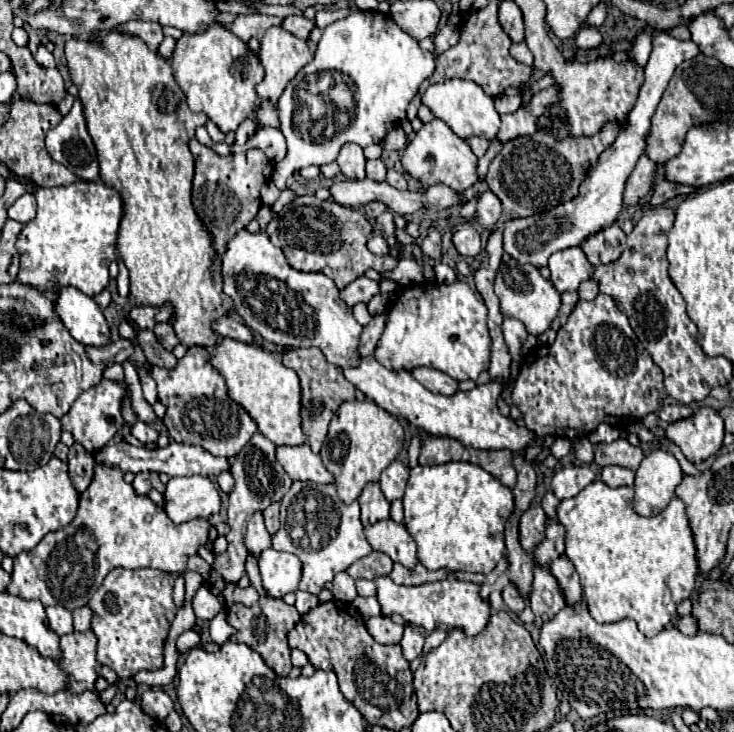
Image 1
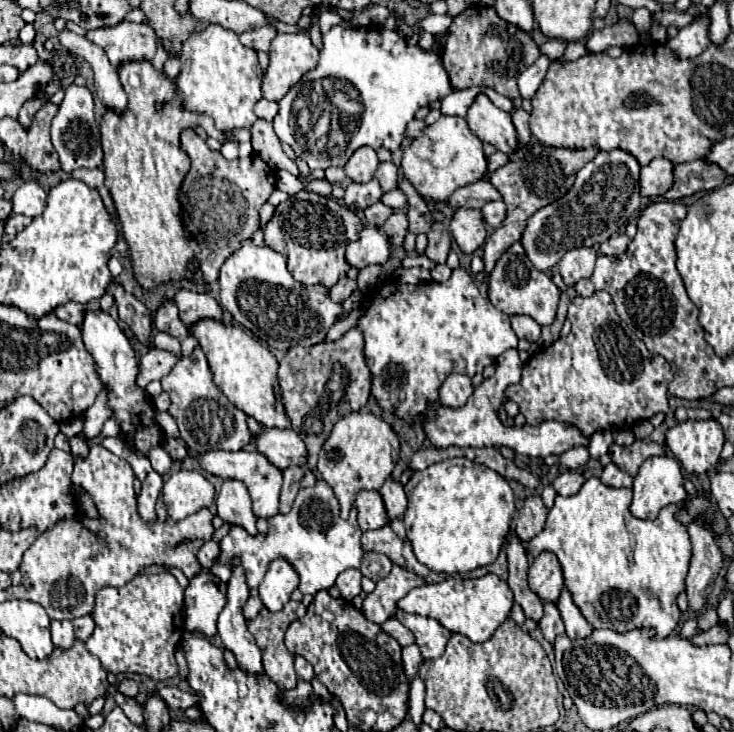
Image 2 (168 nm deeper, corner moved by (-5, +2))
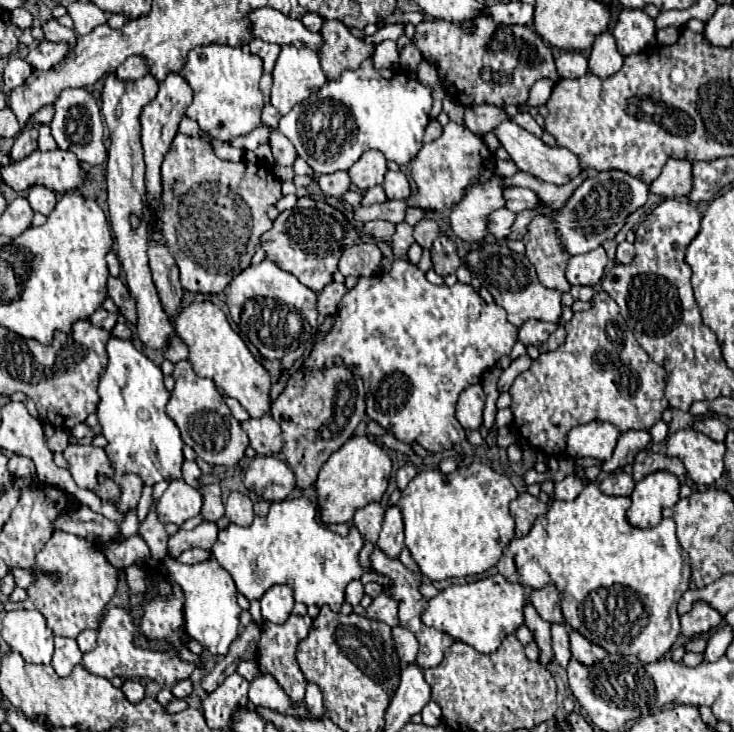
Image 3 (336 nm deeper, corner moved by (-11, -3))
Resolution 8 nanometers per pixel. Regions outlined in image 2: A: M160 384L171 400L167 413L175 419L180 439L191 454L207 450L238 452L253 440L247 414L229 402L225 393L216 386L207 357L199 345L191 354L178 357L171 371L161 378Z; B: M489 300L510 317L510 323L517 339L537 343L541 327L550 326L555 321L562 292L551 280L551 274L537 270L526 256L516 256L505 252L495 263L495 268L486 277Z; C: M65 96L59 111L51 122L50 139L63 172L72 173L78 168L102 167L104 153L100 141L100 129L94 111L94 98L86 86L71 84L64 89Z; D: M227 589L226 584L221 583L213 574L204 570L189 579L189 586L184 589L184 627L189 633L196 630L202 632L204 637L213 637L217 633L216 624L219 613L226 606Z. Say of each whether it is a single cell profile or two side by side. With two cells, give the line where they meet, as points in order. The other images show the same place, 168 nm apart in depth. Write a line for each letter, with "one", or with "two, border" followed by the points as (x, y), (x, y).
A: one
B: two, border (510, 317), (515, 314), (530, 315), (541, 326)
C: one
D: one

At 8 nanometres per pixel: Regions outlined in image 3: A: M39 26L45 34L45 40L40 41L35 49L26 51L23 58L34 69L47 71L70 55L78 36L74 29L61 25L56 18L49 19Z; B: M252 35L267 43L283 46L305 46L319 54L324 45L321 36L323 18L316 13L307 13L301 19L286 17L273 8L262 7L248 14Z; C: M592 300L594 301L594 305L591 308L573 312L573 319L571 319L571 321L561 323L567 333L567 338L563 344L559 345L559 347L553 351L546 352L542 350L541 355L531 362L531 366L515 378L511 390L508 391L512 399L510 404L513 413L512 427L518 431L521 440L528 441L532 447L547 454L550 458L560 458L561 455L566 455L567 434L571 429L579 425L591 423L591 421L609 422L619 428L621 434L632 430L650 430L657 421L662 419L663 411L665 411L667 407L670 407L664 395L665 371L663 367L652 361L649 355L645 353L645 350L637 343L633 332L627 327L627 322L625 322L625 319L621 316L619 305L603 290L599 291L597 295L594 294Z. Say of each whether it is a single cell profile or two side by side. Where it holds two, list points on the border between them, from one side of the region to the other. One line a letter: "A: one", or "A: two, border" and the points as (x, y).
A: two, border (45, 40), (58, 41), (65, 39), (72, 45)
B: two, border (299, 20), (307, 29), (320, 32)
C: one

